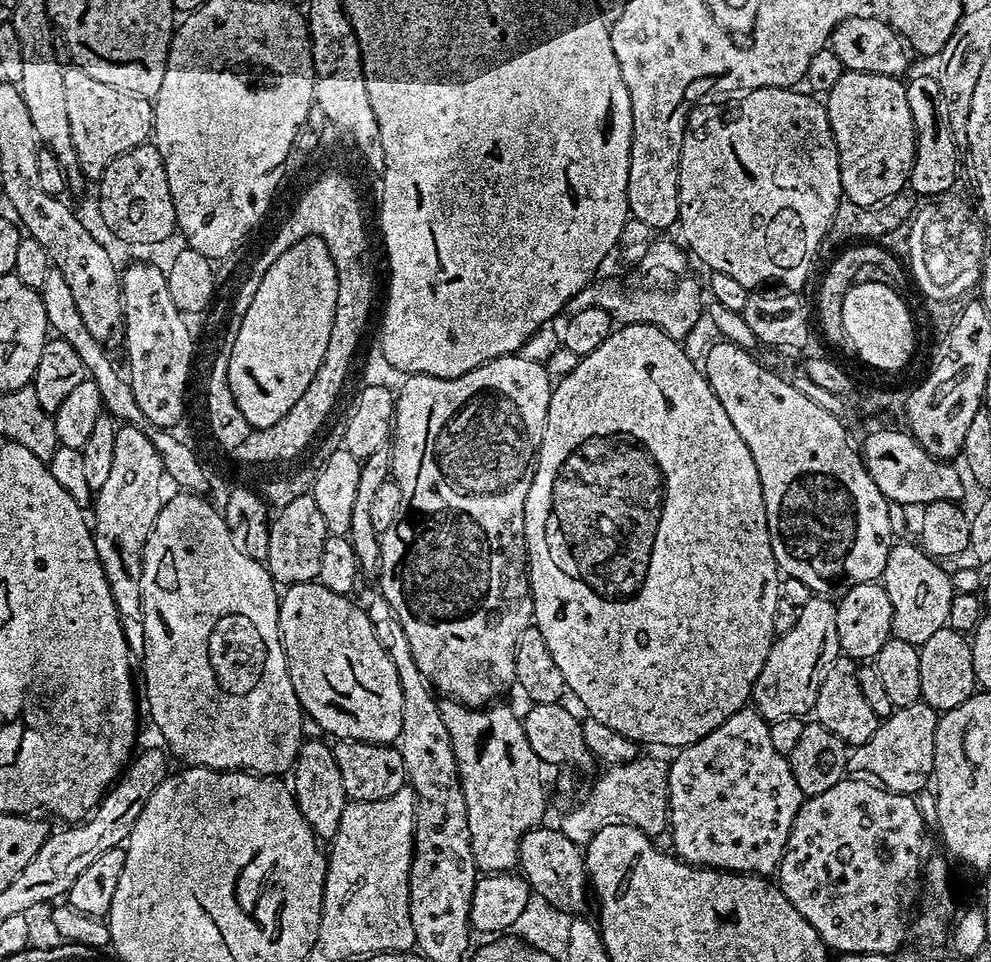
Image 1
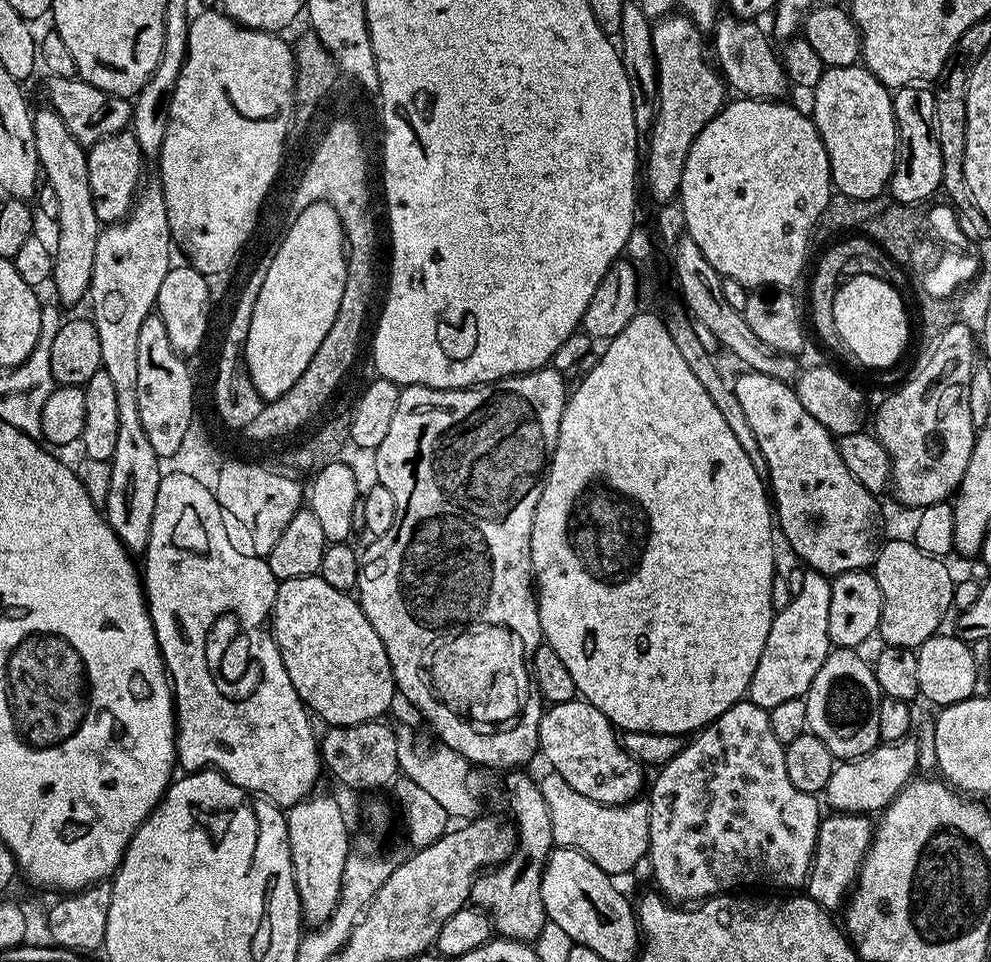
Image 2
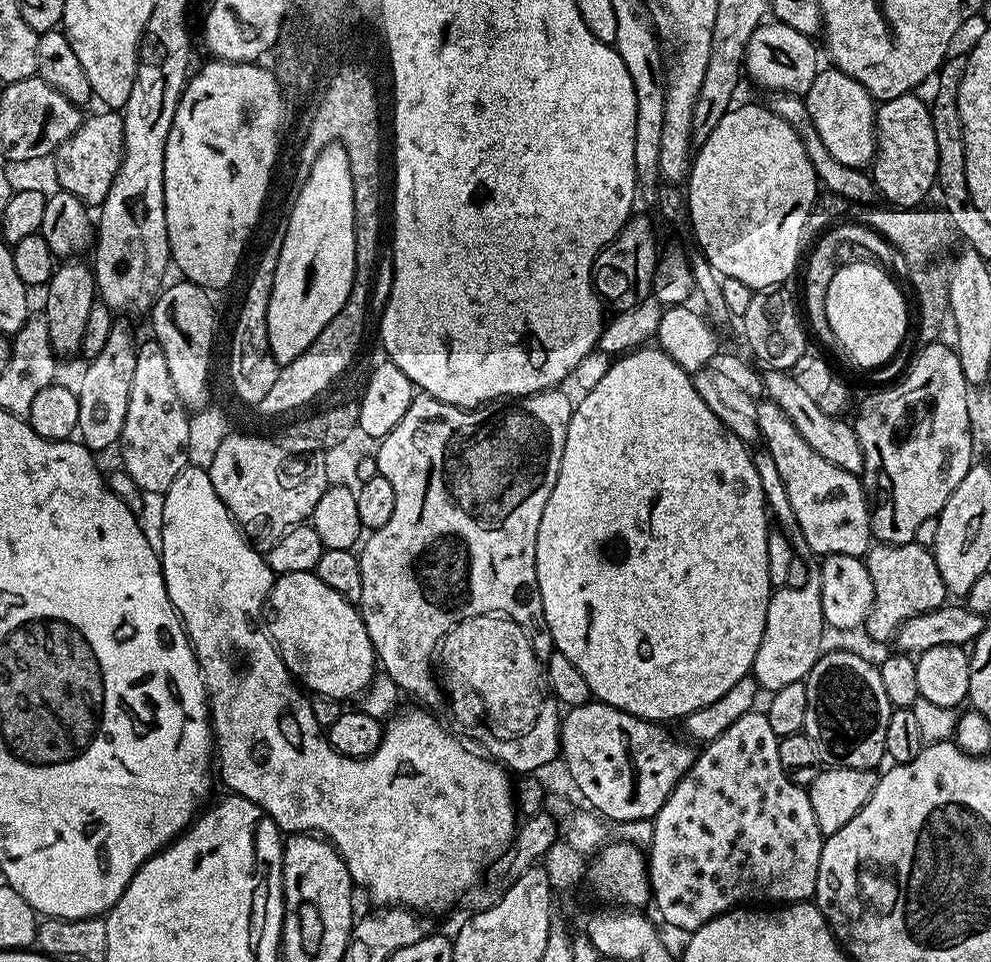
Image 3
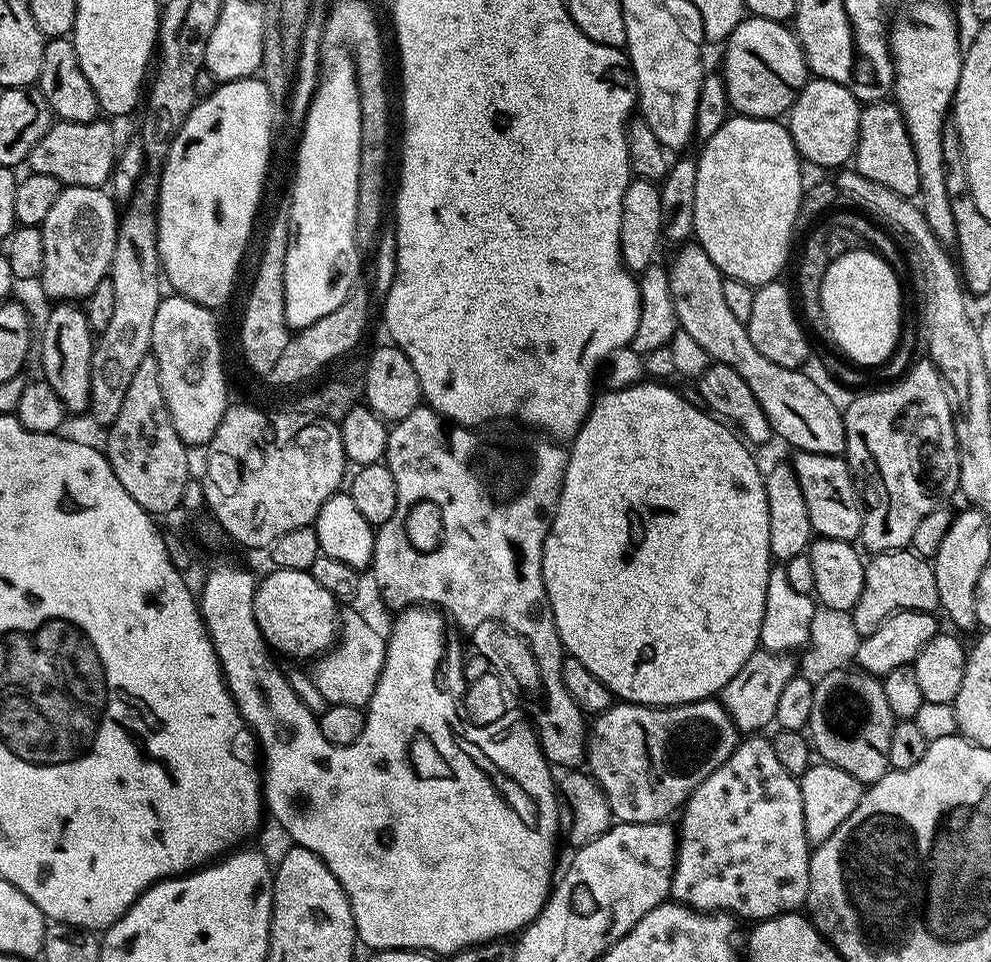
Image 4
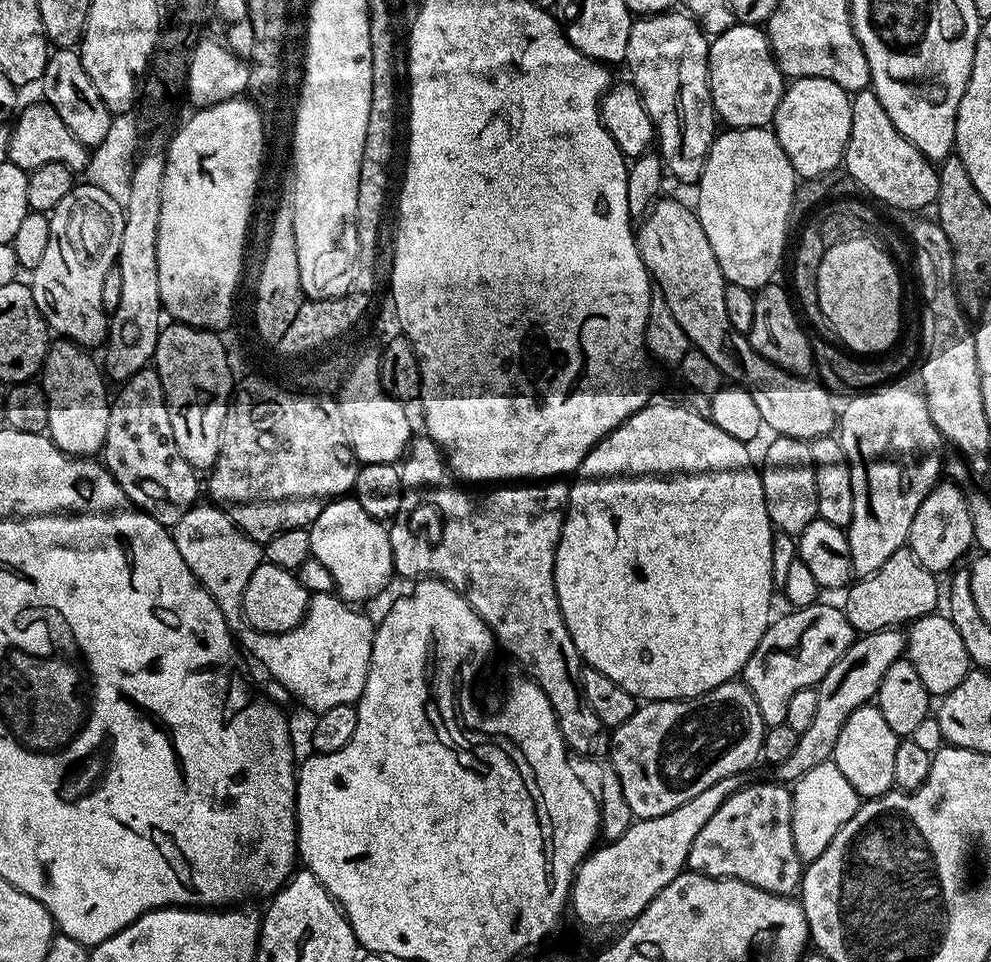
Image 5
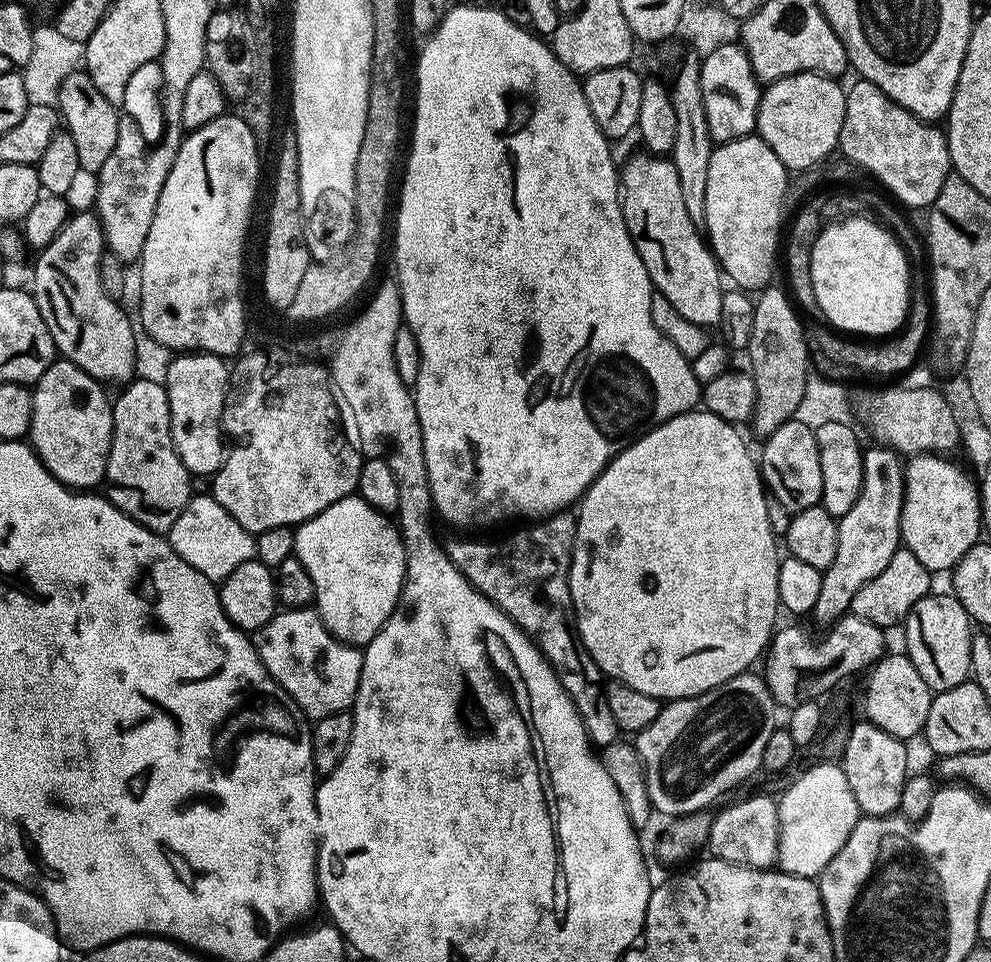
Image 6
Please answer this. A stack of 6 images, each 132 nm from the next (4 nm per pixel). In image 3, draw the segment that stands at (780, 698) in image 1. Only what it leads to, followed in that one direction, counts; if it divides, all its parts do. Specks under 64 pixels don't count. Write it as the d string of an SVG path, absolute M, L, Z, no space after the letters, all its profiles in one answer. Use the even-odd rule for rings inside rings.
M812 574L808 577L806 586L797 588L782 587L773 591L768 609L766 610L766 630L762 634L762 642L758 646L758 654L752 663L751 677L765 693L771 694L782 690L782 686L801 683L807 677L809 670L818 662L822 654L820 643L824 640L826 625L822 614L822 594L820 593L819 575Z

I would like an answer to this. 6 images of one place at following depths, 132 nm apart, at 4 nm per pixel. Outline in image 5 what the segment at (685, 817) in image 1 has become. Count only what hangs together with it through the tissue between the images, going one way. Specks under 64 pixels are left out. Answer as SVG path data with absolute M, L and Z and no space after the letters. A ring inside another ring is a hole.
M745 783L714 810L690 846L687 867L691 871L734 878L779 896L792 896L799 889L802 861L794 850L792 794L783 783L771 783Z

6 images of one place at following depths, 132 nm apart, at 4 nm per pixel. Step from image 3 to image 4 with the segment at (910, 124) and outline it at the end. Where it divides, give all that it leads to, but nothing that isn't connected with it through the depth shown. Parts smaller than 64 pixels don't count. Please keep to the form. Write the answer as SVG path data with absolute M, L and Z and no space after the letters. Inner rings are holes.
M868 102L861 107L854 168L855 171L866 174L866 178L871 178L873 182L903 196L915 197L919 193L918 158L914 158L914 146L906 130L904 116L895 103Z

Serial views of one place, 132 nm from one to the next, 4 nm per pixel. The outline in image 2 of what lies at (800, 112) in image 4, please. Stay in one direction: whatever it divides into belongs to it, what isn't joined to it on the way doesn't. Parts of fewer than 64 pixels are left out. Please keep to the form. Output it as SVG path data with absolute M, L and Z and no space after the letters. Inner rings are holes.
M853 66L851 68L829 68L825 67L822 78L816 83L812 96L812 109L810 115L818 134L822 138L822 142L826 146L826 154L830 162L830 170L832 171L832 183L835 191L842 196L849 196L850 198L866 198L873 200L876 196L885 195L886 189L889 187L892 179L892 171L896 169L896 154L898 145L896 143L896 119L894 118L894 106L892 105L893 93L884 84L878 82L878 78L867 68L863 66Z

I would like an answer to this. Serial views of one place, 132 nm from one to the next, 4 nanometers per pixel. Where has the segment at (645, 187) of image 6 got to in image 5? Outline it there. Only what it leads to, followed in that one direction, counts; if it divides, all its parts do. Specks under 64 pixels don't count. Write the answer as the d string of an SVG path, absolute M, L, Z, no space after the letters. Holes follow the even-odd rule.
M661 198L652 205L647 216L639 221L636 232L636 245L640 247L642 262L648 267L649 277L655 287L666 298L666 306L670 306L670 314L678 318L678 326L686 330L688 343L693 349L701 351L710 358L724 378L733 385L748 389L751 398L758 406L762 420L774 426L778 436L789 436L799 440L814 441L819 436L831 436L838 424L838 404L820 384L815 384L808 376L795 376L792 372L782 370L777 364L771 364L762 354L750 346L747 335L734 326L730 326L730 318L726 314L726 283L722 270L718 266L718 258L714 258L714 250L710 246L710 238L706 238L706 230L702 230L702 222L695 211L676 200Z

